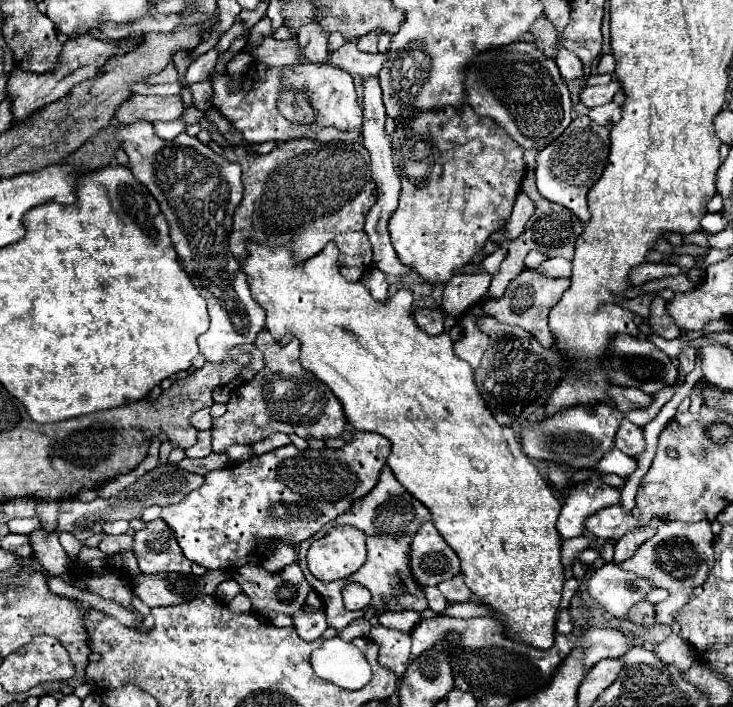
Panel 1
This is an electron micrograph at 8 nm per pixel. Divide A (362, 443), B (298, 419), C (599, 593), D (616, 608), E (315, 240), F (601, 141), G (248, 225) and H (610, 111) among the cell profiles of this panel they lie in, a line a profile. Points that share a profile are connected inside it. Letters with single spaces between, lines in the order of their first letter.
A
B
C D
E G
F
H

